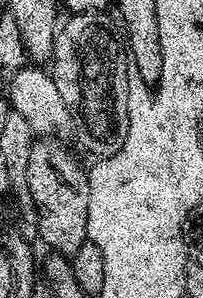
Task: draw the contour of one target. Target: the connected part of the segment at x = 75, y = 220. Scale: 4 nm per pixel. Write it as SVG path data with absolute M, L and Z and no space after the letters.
M55 136L40 137L33 144L33 152L29 152L29 192L35 201L37 227L43 242L51 252L72 255L81 248L83 242L88 241L87 221L89 220L89 180L88 171L59 143Z

